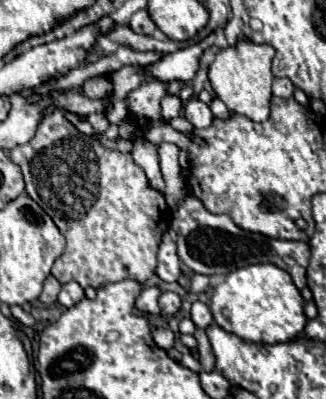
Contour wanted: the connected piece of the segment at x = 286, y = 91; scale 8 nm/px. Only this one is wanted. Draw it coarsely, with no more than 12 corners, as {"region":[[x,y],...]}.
{"region":[[273,78],[273,94],[281,98],[293,96],[289,78]]}

